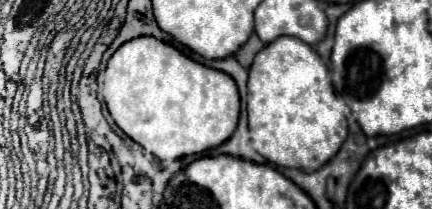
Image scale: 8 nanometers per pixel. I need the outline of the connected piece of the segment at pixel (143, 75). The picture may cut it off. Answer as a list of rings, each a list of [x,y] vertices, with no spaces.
[[[154,36],[132,38],[112,54],[102,94],[118,128],[160,160],[222,144],[236,130],[240,115],[240,94],[232,76],[192,60]]]

